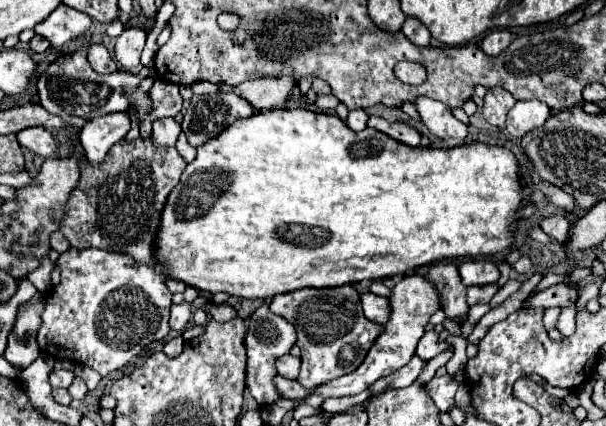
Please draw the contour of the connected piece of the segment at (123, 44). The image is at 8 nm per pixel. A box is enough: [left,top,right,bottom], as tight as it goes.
[115,26,147,72]

